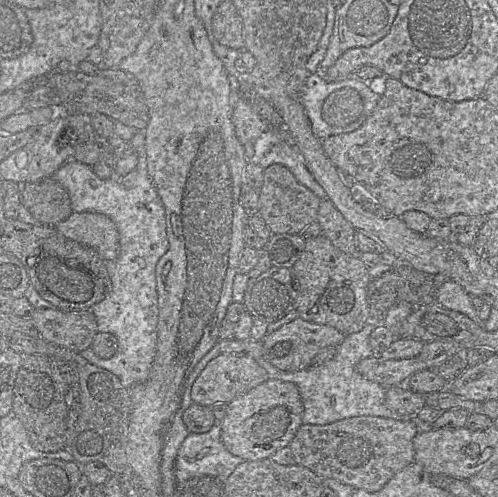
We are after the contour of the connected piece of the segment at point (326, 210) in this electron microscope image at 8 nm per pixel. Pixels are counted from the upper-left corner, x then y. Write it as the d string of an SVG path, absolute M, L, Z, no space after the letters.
M328 198L321 199L317 222L321 226L322 234L338 250L348 255L358 255L355 228Z

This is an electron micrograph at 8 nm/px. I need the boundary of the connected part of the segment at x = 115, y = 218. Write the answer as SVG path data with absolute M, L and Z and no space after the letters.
M138 131L130 140L129 146L137 153L138 162L135 169L122 178L114 173L110 179L100 179L91 166L76 160L67 160L51 176L68 191L71 208L74 212L102 213L114 222L118 230L120 242L118 257L106 261L107 271L112 283L111 290L103 301L90 308L96 317L98 332L109 332L117 337L117 352L113 357L104 359L99 357L92 347L89 347L81 354L94 365L116 374L127 388L147 380L156 355L159 319L156 265L169 248L165 207L148 173L144 131Z

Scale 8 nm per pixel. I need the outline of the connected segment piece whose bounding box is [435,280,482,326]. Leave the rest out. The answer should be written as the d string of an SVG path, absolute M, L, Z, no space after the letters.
M442 280L435 292L435 301L437 304L460 312L468 316L476 324L482 326L470 298L471 296L458 283L452 280Z

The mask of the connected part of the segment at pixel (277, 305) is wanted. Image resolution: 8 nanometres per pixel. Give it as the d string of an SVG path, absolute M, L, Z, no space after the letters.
M272 266L257 278L250 278L244 293L246 312L266 323L280 320L295 309L291 268Z

